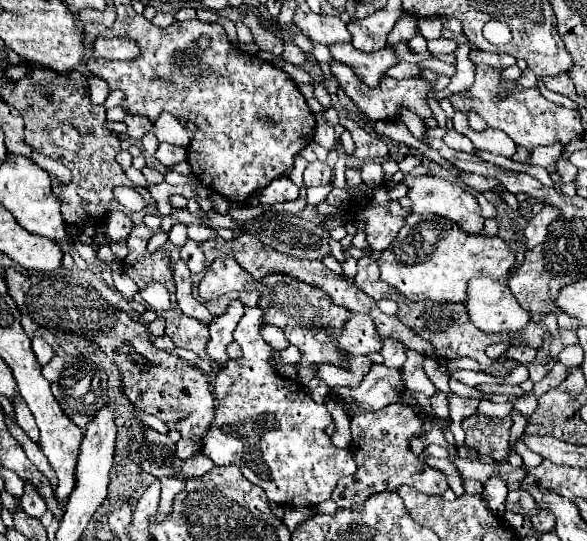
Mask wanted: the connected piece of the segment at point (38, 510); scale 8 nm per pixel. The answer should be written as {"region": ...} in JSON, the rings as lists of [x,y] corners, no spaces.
{"region":[[[30,483],[24,485],[24,493],[20,498],[22,509],[26,509],[34,517],[42,517],[46,512],[46,503]]]}

